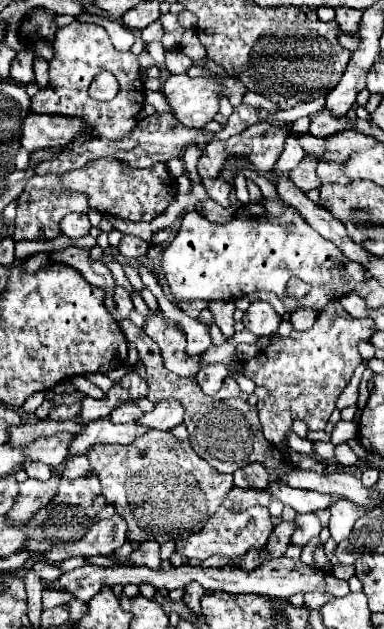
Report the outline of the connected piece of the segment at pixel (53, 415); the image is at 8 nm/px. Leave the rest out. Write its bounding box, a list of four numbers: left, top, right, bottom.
[50,404,80,422]

